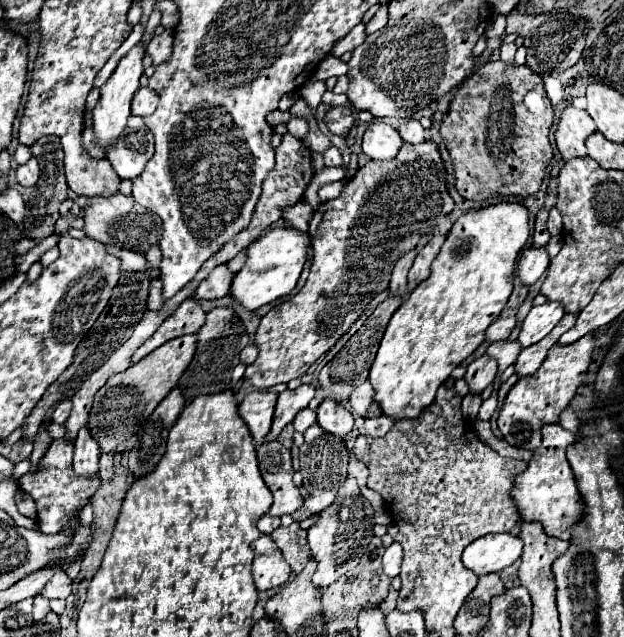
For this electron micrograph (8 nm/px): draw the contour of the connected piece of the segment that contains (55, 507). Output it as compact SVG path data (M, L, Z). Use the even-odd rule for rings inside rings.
M66 439L52 441L52 445L46 451L40 467L28 471L18 481L20 489L24 489L36 501L36 507L38 507L38 527L40 527L42 533L48 533L48 535L60 533L64 529L64 525L70 521L70 515L78 507L86 505L90 501L90 497L96 493L96 489L100 487L100 477L98 475L92 477L92 479L74 477L72 453L74 453L74 447L72 447L72 443L66 443Z

